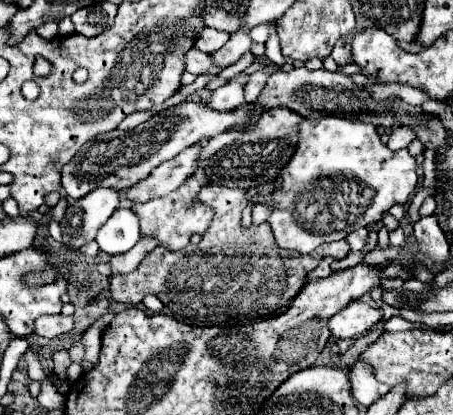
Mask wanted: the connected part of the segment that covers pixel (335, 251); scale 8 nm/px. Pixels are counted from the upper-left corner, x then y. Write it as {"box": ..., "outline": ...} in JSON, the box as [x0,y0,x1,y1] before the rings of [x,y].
{"box":[321,240,351,258],"outline":[[[339,240],[339,242],[333,242],[333,244],[321,248],[323,258],[325,258],[327,254],[331,254],[331,256],[339,256],[339,258],[345,258],[345,256],[349,254],[349,250],[351,250],[351,248],[349,248],[349,242],[347,242],[347,240]]]}

